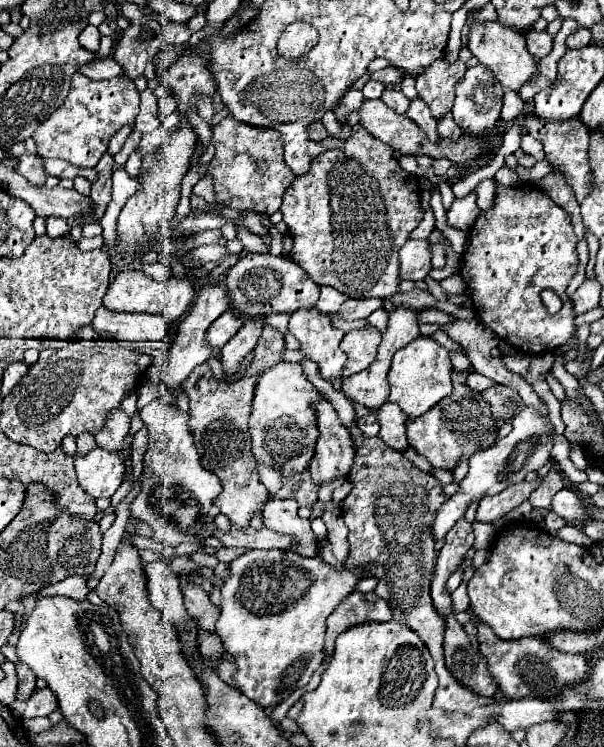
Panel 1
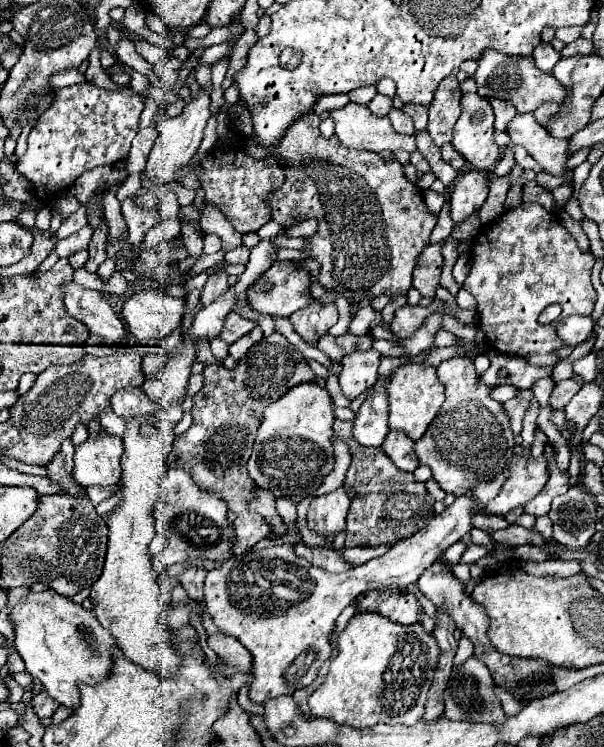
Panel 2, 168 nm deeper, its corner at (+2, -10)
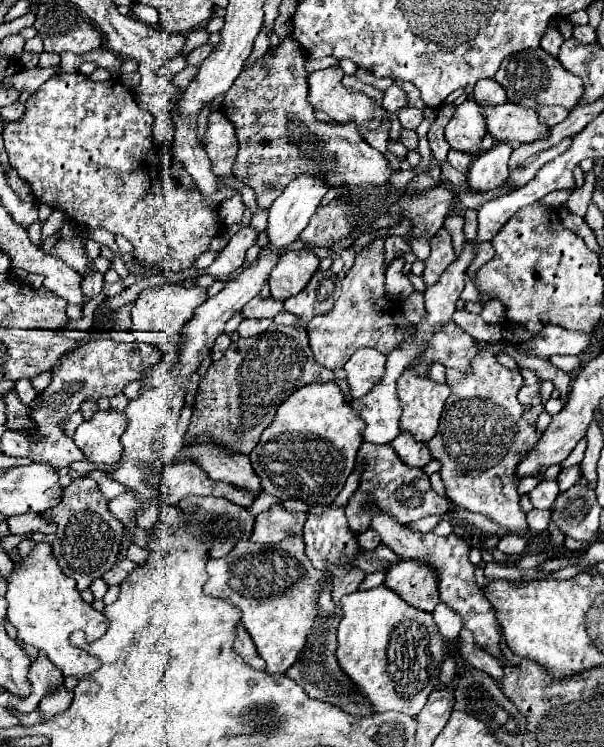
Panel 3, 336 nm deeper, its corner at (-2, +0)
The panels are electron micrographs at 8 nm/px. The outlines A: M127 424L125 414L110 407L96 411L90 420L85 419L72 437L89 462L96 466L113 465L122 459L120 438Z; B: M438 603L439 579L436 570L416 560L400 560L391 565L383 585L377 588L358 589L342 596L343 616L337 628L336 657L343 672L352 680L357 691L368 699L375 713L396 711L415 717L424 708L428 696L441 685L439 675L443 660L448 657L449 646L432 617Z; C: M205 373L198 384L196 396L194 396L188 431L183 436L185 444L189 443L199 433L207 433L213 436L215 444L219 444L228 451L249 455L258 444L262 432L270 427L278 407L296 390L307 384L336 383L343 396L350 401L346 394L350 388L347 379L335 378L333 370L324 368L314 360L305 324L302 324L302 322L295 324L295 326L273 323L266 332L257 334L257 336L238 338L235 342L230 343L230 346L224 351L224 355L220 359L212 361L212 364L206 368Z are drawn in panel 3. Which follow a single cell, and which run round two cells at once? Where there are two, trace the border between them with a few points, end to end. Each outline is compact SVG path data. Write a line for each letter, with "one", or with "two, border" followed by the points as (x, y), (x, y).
A: one
B: two, border (383, 585), (385, 584), (393, 589), (406, 602), (417, 609), (423, 609), (431, 613)
C: one

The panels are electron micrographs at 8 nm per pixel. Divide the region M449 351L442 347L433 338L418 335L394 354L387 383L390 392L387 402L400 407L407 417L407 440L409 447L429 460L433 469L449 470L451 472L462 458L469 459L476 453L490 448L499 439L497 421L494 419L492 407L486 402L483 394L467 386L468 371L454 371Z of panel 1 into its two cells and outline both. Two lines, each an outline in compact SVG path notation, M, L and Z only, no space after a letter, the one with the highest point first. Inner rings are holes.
M421 335L398 350L391 360L387 375L390 388L387 402L399 406L407 419L415 420L425 415L440 400L450 396L453 392L454 369L448 352L433 338Z
M454 371L453 392L440 400L431 410L418 419L407 419L407 440L409 447L429 460L433 469L451 472L462 458L469 459L476 453L490 448L499 439L497 421L492 407L483 394L467 386L468 371Z

